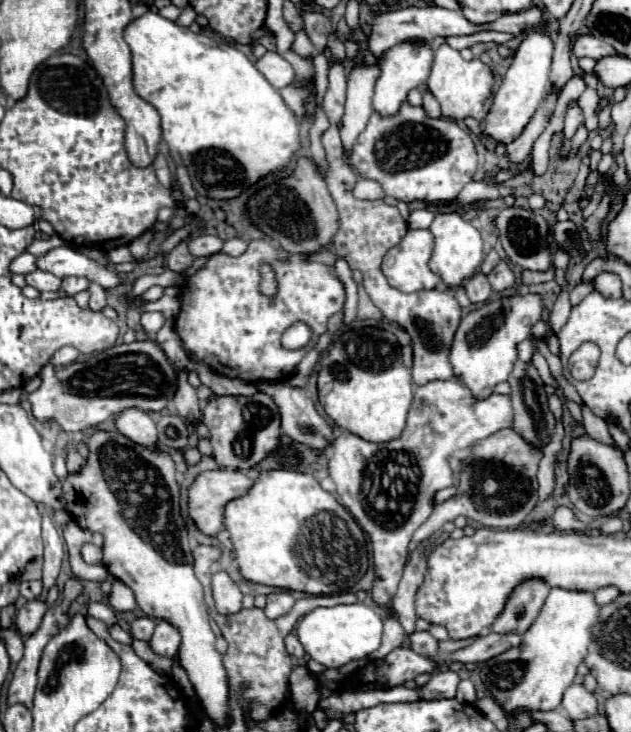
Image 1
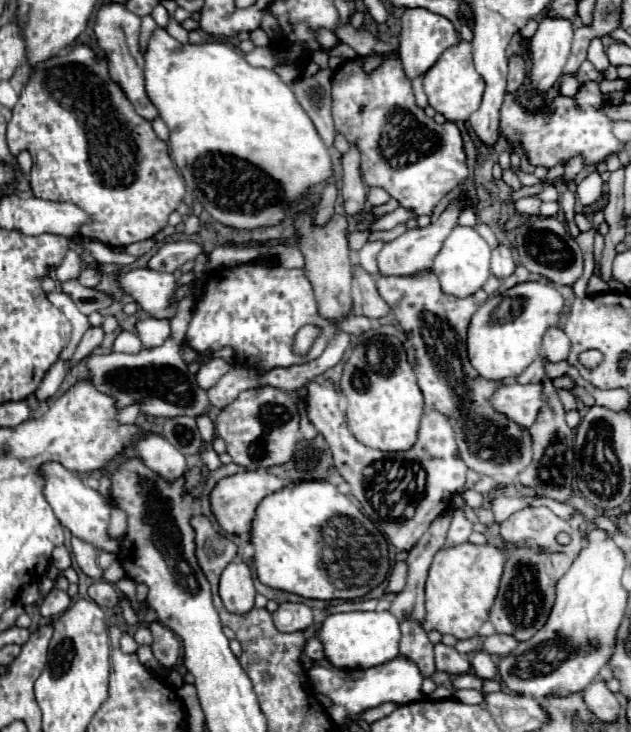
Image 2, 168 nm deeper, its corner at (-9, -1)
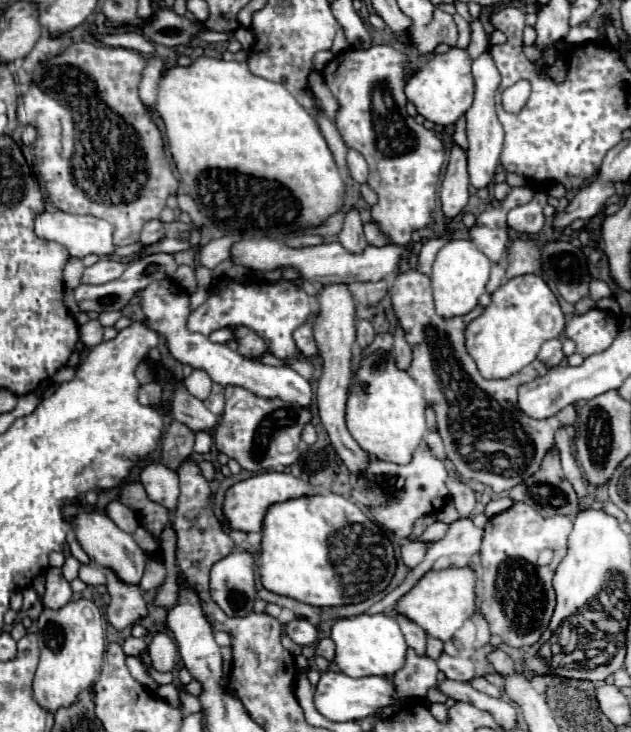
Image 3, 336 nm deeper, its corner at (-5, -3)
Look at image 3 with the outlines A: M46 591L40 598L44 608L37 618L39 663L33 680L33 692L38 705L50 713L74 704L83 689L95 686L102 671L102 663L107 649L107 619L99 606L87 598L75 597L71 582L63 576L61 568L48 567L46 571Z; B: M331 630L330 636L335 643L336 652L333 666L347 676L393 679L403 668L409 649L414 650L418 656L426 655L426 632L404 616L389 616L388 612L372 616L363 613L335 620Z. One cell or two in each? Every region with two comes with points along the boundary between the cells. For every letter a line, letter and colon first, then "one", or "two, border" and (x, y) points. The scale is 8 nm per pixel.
A: two, border (75, 597), (60, 607), (44, 607)
B: two, border (396, 617), (395, 619), (401, 634), (409, 648)

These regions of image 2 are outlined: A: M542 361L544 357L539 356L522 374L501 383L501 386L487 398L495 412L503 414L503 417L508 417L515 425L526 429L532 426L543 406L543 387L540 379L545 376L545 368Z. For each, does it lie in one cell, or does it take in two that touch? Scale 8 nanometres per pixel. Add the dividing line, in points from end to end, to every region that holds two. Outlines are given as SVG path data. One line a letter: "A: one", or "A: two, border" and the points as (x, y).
A: two, border (512, 379), (522, 384), (539, 383)

